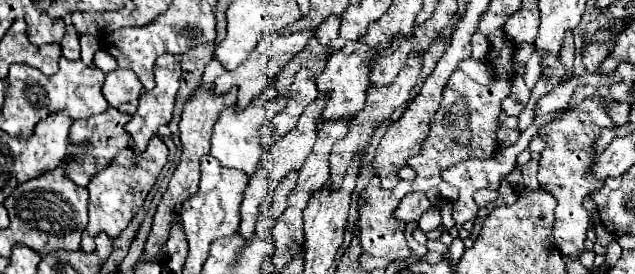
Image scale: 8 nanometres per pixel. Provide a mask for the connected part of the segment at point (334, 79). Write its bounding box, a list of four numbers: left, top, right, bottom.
[316,42,376,118]

